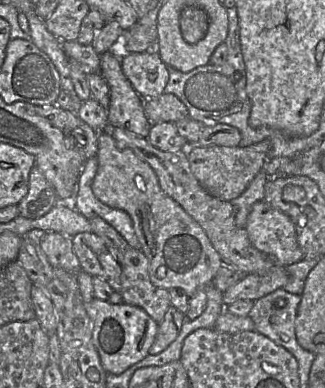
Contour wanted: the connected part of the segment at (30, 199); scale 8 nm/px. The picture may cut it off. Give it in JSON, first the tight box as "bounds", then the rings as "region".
{"bounds":[19,165,59,219],"region":[[[35,165],[29,175],[29,189],[19,202],[19,215],[36,219],[48,213],[59,201],[53,185]]]}

